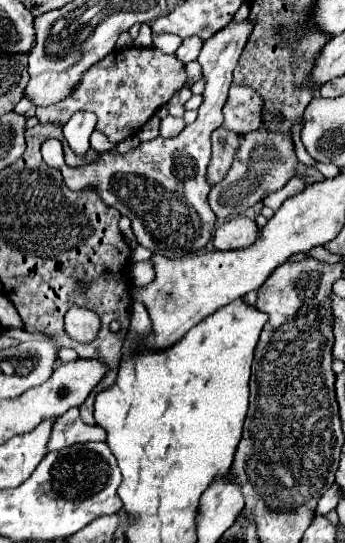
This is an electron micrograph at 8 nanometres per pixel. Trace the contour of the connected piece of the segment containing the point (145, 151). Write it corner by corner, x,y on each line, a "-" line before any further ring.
246,19
242,23
230,23
224,31
218,31
212,39
204,41
198,55
198,63
206,79
202,91
204,101
200,105
198,119
192,125
186,125
176,139
158,137
154,141
140,143
128,153
104,151
96,161
80,167
66,165
62,143
58,139
46,139
41,146
45,163
61,171
68,189
96,191
106,205
116,207
132,221
132,231
138,243
156,255
170,259
186,257
200,251
212,239
216,215
208,205
210,183
206,181
206,169
210,163
210,135
224,121
222,107
232,83
232,71
246,45
248,31
252,31
252,23

